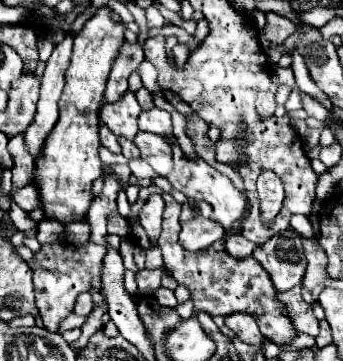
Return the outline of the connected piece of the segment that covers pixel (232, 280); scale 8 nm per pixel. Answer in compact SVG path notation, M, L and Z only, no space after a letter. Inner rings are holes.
M149 186L141 188L139 194L161 194L167 202L165 206L165 220L163 220L163 232L161 240L157 240L157 246L163 252L165 258L165 268L167 272L177 280L177 284L183 284L191 292L191 300L195 310L193 312L207 312L209 316L231 316L235 312L245 312L251 314L259 330L265 338L269 338L275 344L287 344L297 330L293 328L291 320L283 314L283 304L277 300L277 294L273 290L271 278L267 272L263 272L261 264L255 258L233 258L225 252L225 238L217 240L205 250L199 252L187 252L183 246L177 242L177 216L181 212L181 204L175 202L175 198L167 192L159 192L159 188Z

